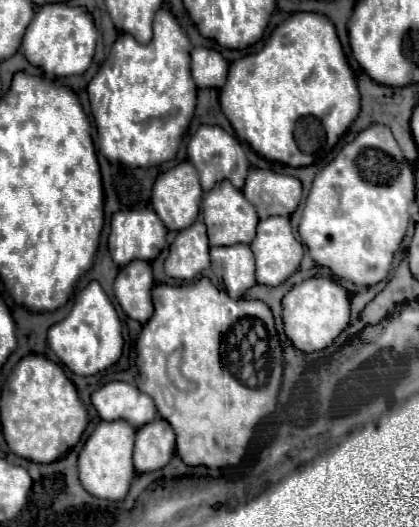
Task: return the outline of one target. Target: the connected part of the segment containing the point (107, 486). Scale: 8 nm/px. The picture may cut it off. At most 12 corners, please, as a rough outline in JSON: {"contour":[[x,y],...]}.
{"contour":[[100,421],[78,457],[82,487],[124,499],[136,475],[128,421]]}

